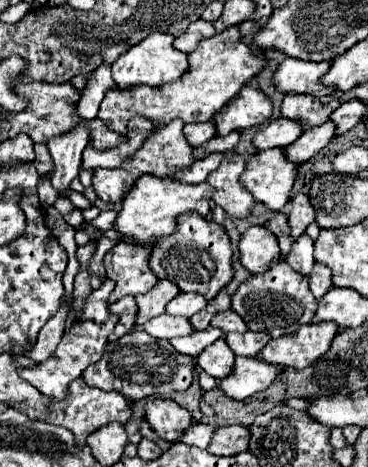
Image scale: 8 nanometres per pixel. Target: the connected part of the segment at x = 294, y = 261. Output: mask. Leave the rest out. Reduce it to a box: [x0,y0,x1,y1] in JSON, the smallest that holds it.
[286,235,316,275]

